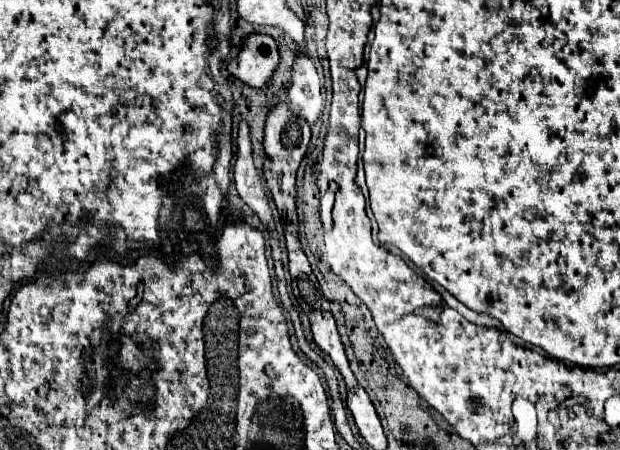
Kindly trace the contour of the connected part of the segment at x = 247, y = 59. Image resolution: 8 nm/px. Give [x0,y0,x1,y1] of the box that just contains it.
[228,34,280,88]

